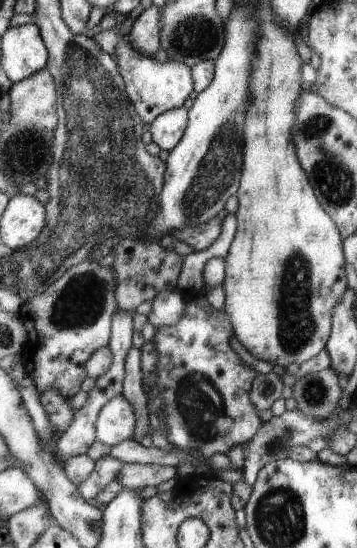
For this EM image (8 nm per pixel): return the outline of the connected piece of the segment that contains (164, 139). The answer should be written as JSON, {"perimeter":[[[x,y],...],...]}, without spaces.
{"perimeter":[[[182,106],[164,112],[162,116],[151,123],[153,142],[160,147],[171,151],[180,141],[188,125],[189,111]]]}

